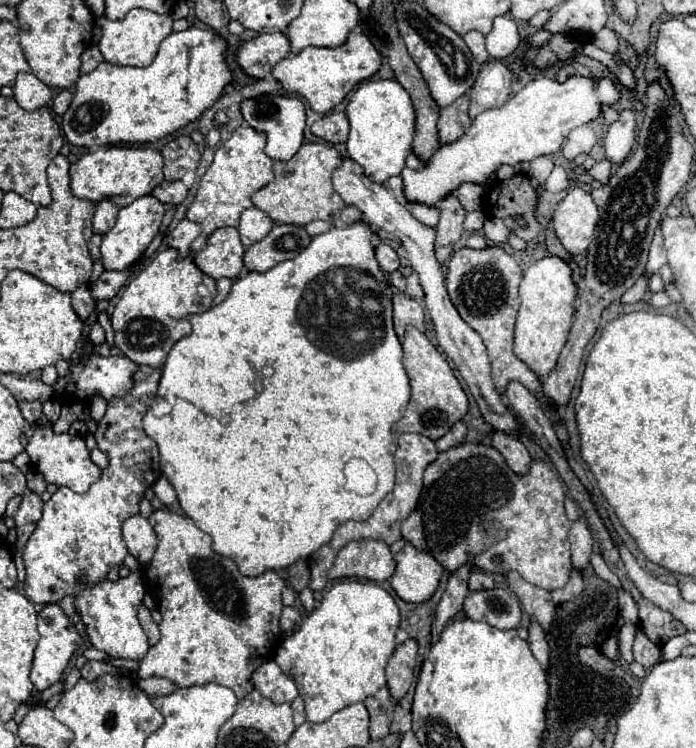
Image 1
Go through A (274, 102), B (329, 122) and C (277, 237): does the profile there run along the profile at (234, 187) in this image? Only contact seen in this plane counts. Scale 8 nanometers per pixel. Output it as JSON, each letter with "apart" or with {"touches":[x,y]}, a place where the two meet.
{"A":{"touches":[265,142]},"B":"apart","C":"apart"}

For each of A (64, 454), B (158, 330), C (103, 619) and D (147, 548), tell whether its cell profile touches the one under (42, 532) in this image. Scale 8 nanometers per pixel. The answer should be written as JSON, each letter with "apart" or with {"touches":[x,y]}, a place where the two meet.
{"A":{"touches":[80,492]},"B":{"touches":[151,366]},"C":{"touches":[90,586]},"D":{"touches":[122,534]}}

